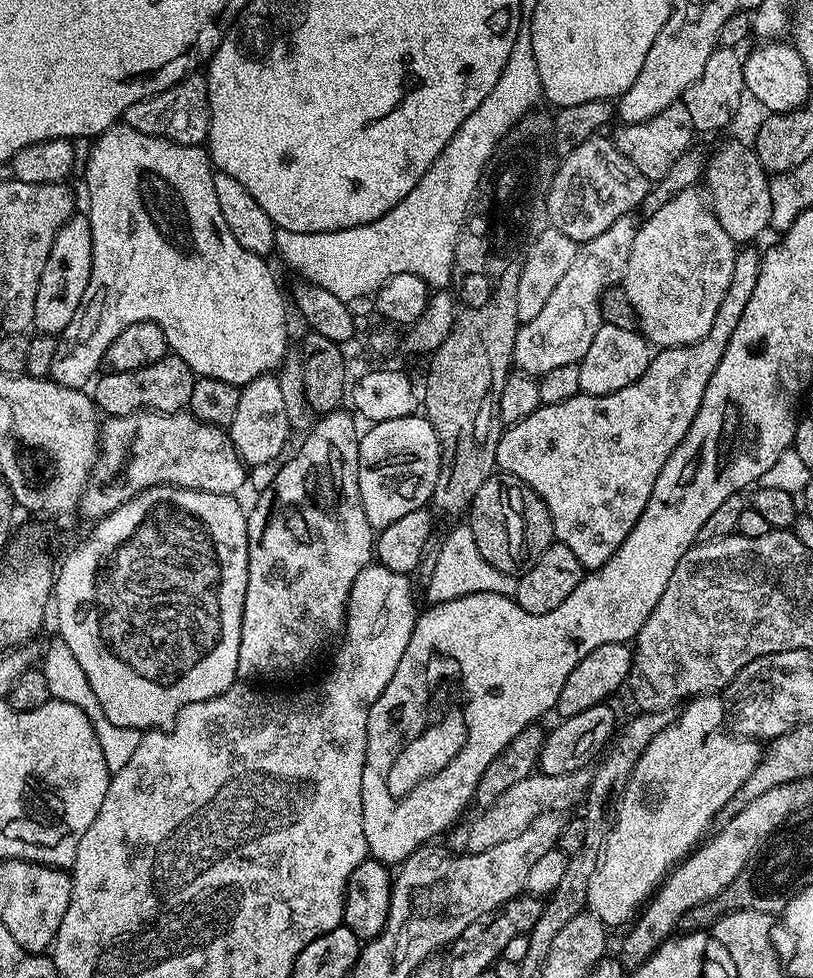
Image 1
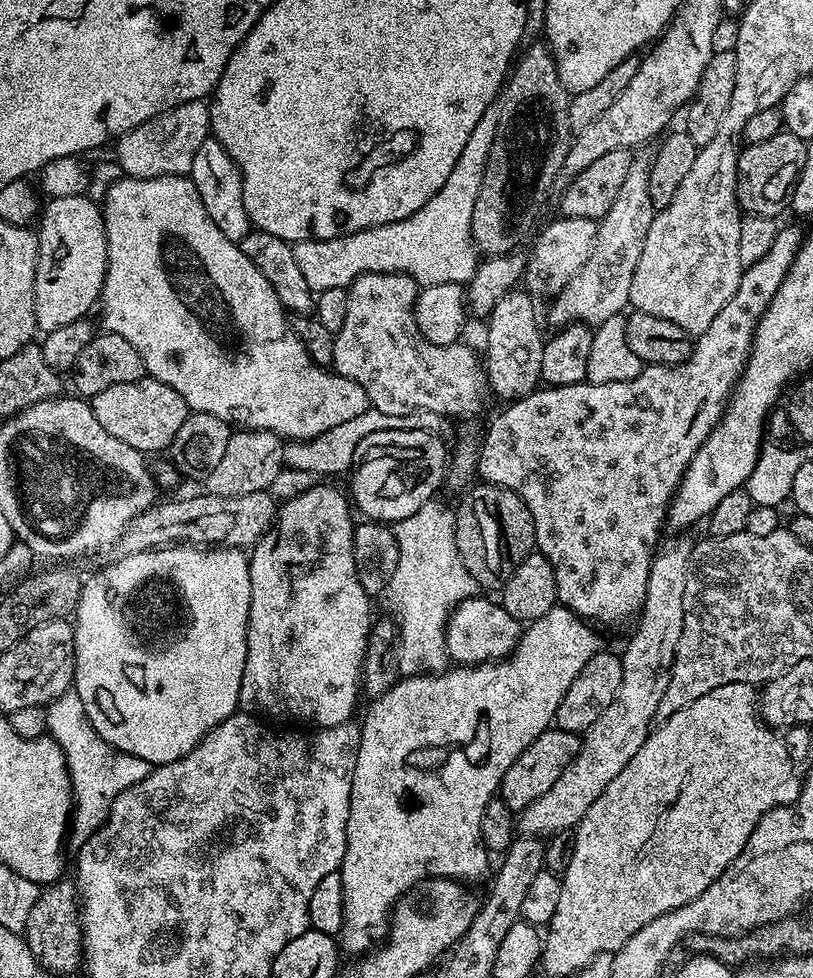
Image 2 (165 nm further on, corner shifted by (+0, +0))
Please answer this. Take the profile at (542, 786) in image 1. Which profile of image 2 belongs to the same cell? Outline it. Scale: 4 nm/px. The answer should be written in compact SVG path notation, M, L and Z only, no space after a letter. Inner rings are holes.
M684 534L677 536L680 537L668 545L665 543L652 558L644 605L640 607L635 621L636 633L629 638L620 656L622 686L618 686L614 702L610 702L610 706L602 710L598 722L594 722L594 726L583 733L580 752L574 762L562 770L562 778L558 778L558 782L554 782L554 786L550 786L542 798L530 802L530 806L519 813L518 828L523 835L547 838L556 832L575 829L586 810L598 802L598 794L602 794L602 790L606 790L606 786L618 778L626 762L638 754L642 742L646 742L648 733L652 731L658 702L662 702L662 694L666 694L668 675L672 673L674 654L684 621L682 598L686 598L686 574L688 560L692 557L693 541L687 540Z

